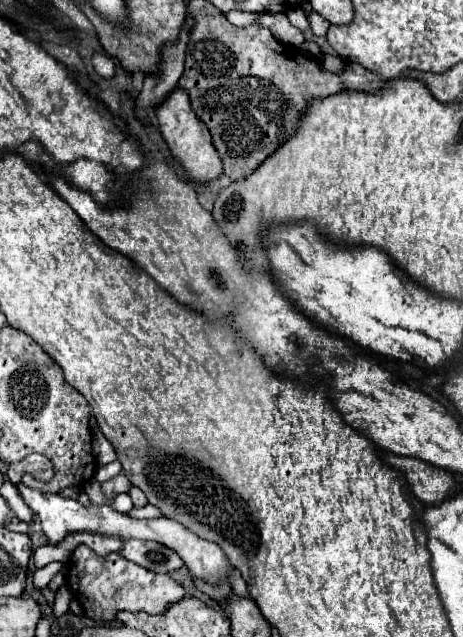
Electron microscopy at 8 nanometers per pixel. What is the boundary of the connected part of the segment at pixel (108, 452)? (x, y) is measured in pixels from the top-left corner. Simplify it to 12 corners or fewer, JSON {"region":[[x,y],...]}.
{"region":[[90,418],[94,428],[94,452],[98,464],[116,460],[112,444],[98,430],[96,420]]}

